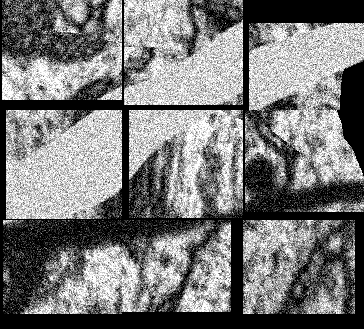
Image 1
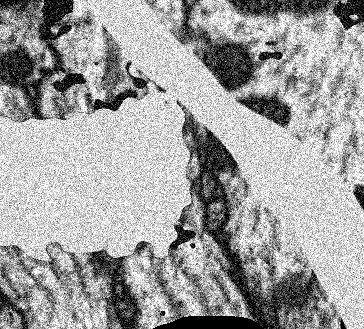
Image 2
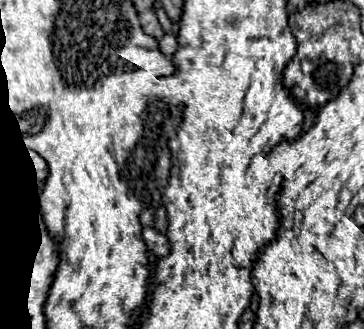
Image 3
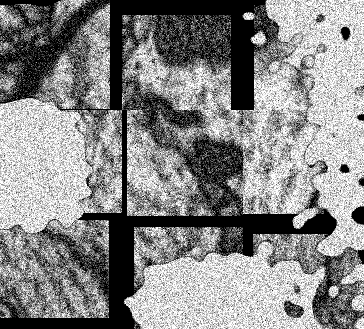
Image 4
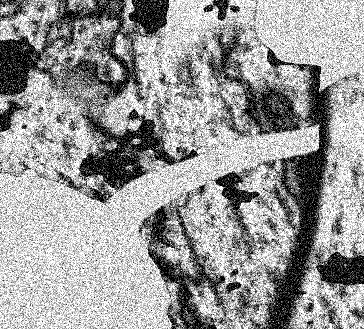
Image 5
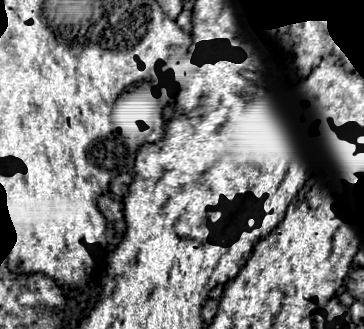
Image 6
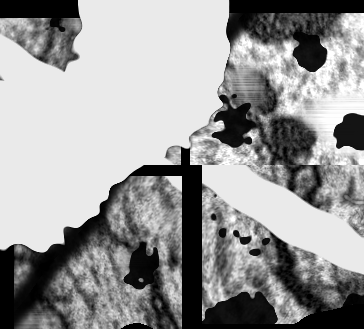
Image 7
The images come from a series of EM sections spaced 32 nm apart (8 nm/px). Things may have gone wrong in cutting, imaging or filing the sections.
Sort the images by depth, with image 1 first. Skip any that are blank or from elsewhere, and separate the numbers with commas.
1, 6, 4, 2, 7, 5, 3

